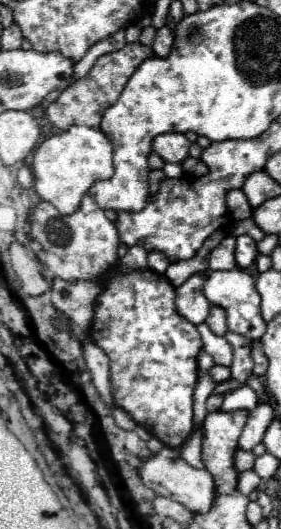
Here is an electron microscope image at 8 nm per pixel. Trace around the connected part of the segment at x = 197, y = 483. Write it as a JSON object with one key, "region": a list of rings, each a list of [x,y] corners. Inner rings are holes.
{"region":[[[163,447],[153,459],[145,459],[145,463],[141,465],[141,479],[147,487],[151,487],[157,495],[163,495],[167,499],[173,499],[177,503],[181,503],[183,507],[187,507],[191,513],[207,513],[211,511],[217,491],[215,491],[215,479],[209,471],[201,471],[201,469],[193,469],[189,467],[181,455],[179,449],[171,449],[171,447]]]}

